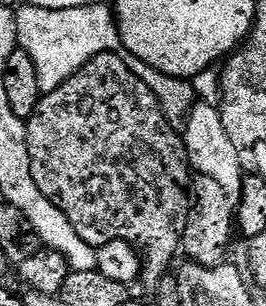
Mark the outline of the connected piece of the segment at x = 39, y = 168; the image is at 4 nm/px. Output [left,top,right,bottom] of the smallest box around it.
[26,53,193,288]

